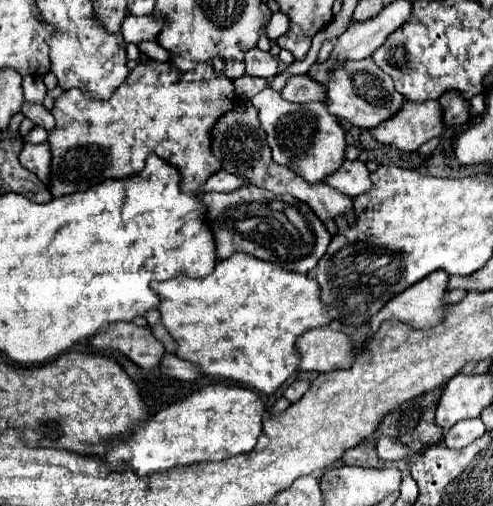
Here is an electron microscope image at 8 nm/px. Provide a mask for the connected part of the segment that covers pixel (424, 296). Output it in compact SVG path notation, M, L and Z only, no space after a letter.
M434 271L432 275L424 277L420 283L414 283L412 287L408 287L406 291L402 291L400 295L396 295L384 309L380 309L372 319L370 319L370 331L368 331L368 337L374 337L374 333L380 329L380 323L382 321L388 321L388 319L396 319L396 321L402 321L410 327L416 327L416 329L422 329L422 327L432 327L438 323L440 317L444 317L444 295L448 293L448 273L446 271Z

